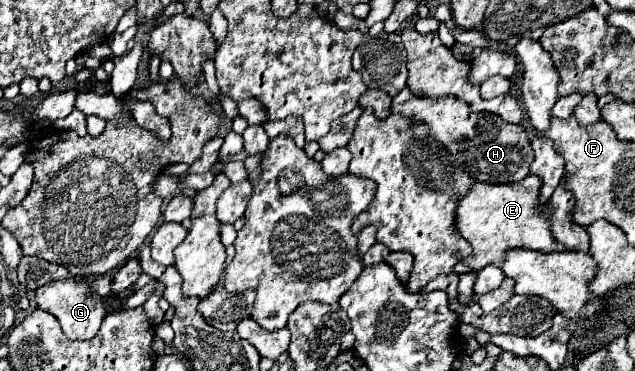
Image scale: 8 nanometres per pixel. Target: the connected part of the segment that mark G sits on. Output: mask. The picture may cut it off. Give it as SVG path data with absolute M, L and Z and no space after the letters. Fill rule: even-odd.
M73 277L53 281L53 283L37 289L35 303L43 311L55 315L63 327L63 333L71 339L93 339L97 335L97 329L101 327L103 317L107 315L107 311L103 307L103 297L97 293L91 293L91 283L75 281Z

